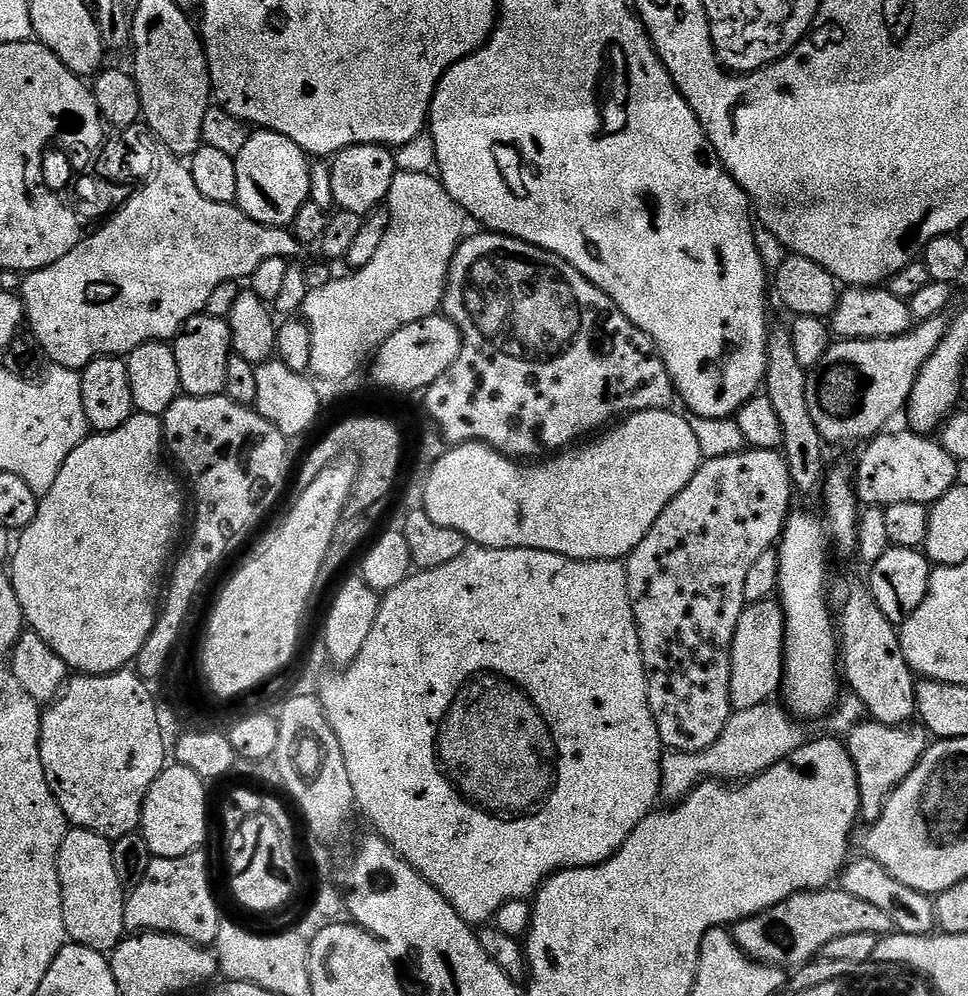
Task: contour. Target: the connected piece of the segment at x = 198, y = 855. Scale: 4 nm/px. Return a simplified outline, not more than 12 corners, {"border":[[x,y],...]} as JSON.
{"border":[[204,850],[153,858],[124,927],[216,943],[222,913]]}

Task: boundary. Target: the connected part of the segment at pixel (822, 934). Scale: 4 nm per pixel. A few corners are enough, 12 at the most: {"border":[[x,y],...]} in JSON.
{"border":[[829,886],[739,921],[750,959],[795,970],[890,914]]}

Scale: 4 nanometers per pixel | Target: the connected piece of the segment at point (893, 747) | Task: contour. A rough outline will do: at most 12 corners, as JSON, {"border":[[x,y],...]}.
{"border":[[920,726],[847,733],[861,813],[879,814],[930,747]]}

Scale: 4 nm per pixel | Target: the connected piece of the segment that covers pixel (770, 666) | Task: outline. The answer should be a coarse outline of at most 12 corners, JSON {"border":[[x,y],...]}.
{"border":[[748,604],[732,643],[730,702],[762,706],[784,682],[784,612]]}

